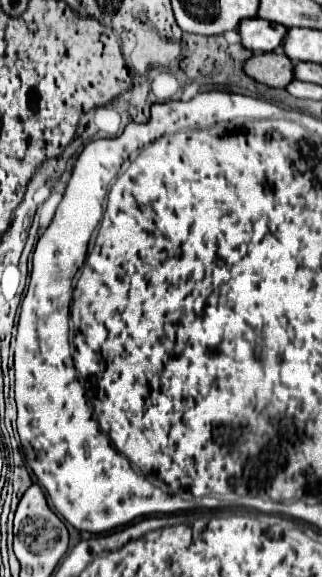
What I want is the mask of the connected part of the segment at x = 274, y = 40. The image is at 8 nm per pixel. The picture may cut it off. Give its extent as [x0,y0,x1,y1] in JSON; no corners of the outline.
[239,18,287,52]

